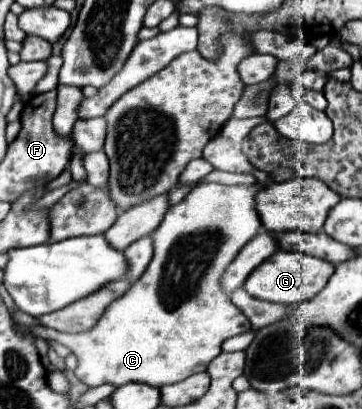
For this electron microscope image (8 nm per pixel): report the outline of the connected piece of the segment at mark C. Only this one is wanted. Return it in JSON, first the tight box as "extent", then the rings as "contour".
{"extent":[29,184,262,388],"contour":[[[200,184],[200,186],[194,186],[194,188],[190,190],[190,194],[188,194],[182,202],[178,202],[176,206],[170,206],[170,208],[168,208],[164,220],[162,220],[160,226],[154,230],[154,234],[152,234],[152,240],[154,240],[154,258],[152,258],[150,266],[146,268],[144,276],[142,276],[140,280],[136,280],[124,296],[116,298],[116,300],[106,308],[106,312],[102,314],[102,318],[98,320],[98,324],[96,324],[94,328],[90,328],[90,330],[86,330],[86,332],[80,332],[80,334],[63,334],[44,326],[31,326],[29,329],[38,337],[55,340],[67,346],[77,358],[77,367],[74,370],[75,376],[80,378],[84,384],[88,384],[88,386],[100,386],[100,384],[122,386],[122,384],[126,384],[126,382],[142,382],[142,384],[150,384],[150,386],[160,388],[160,386],[166,386],[166,384],[176,384],[176,382],[180,382],[180,380],[186,380],[186,378],[192,376],[192,374],[206,372],[208,364],[222,352],[220,346],[222,346],[222,342],[224,342],[226,338],[232,338],[232,336],[236,336],[236,334],[244,334],[244,332],[252,330],[250,320],[246,320],[246,316],[232,304],[230,296],[228,296],[226,292],[222,292],[222,288],[220,288],[220,278],[222,278],[222,272],[226,270],[226,266],[230,264],[230,260],[234,260],[236,252],[238,252],[238,250],[258,232],[258,228],[262,226],[256,210],[254,210],[254,194],[258,192],[258,188],[260,188],[260,184],[254,184],[254,186],[222,186],[222,184]]]}

